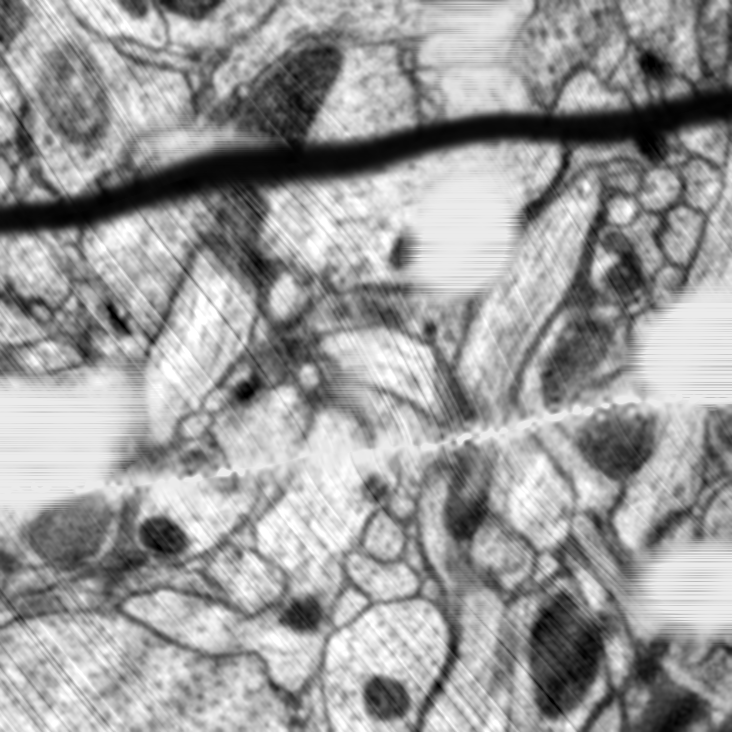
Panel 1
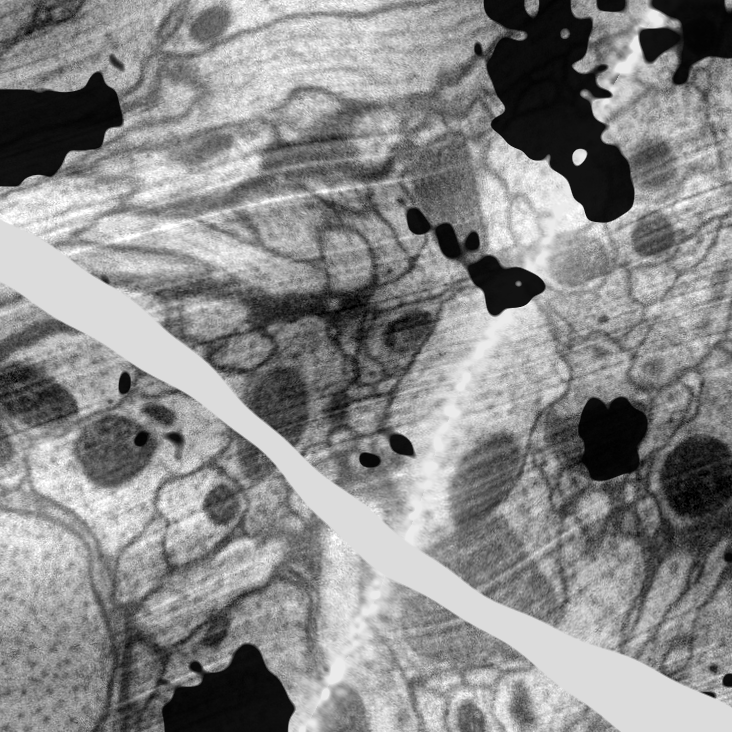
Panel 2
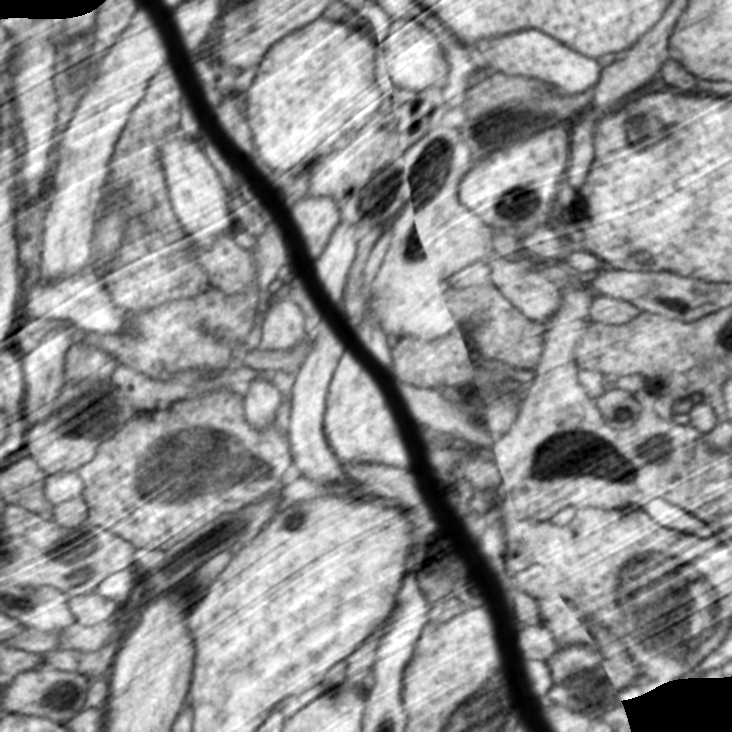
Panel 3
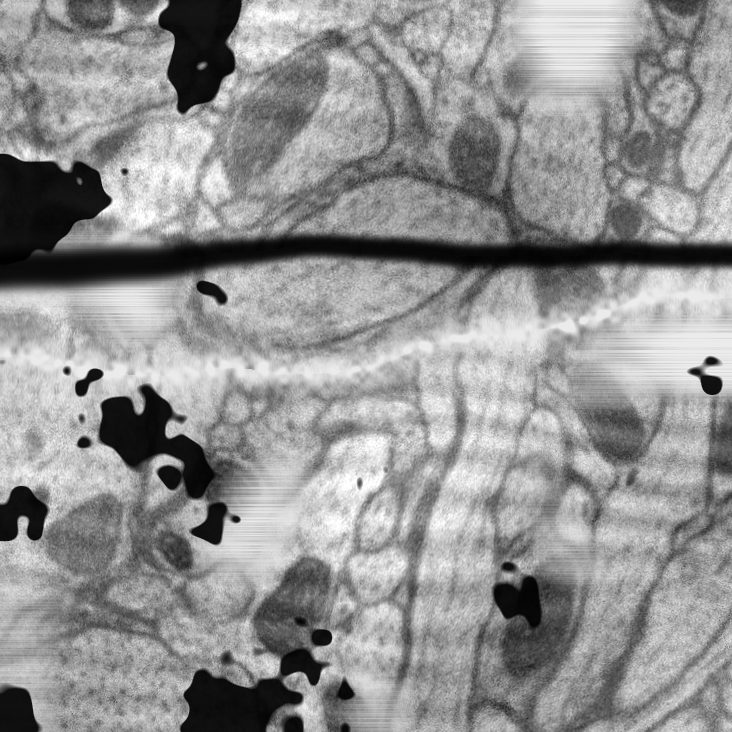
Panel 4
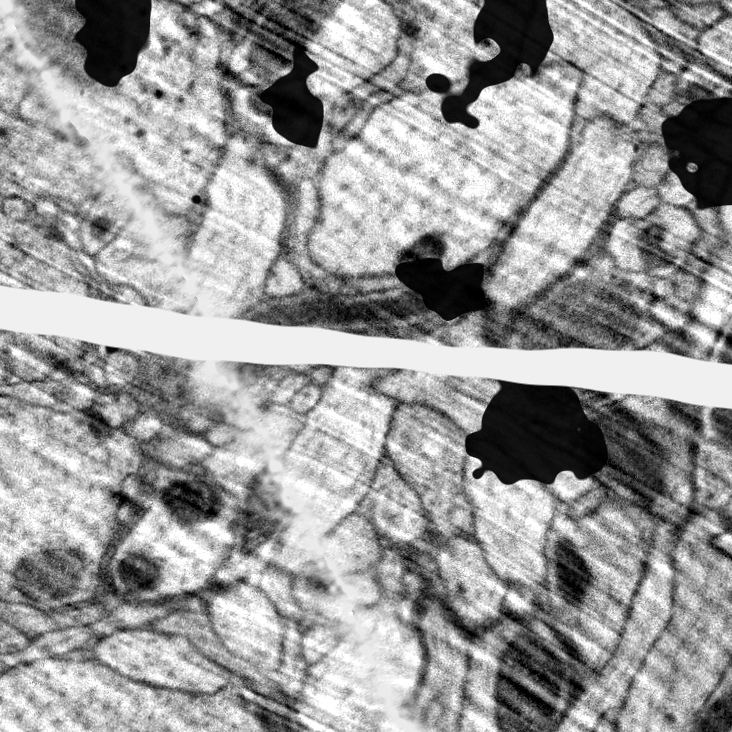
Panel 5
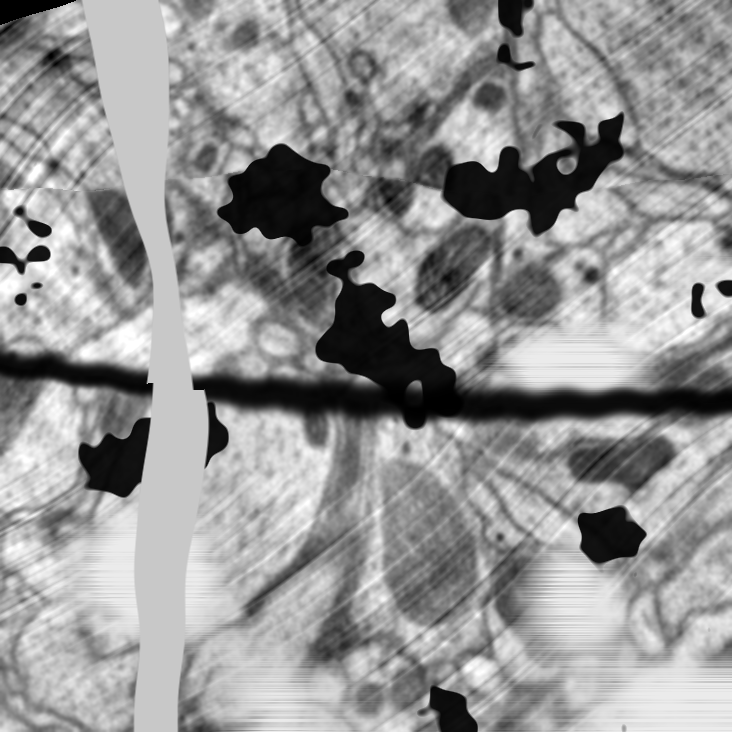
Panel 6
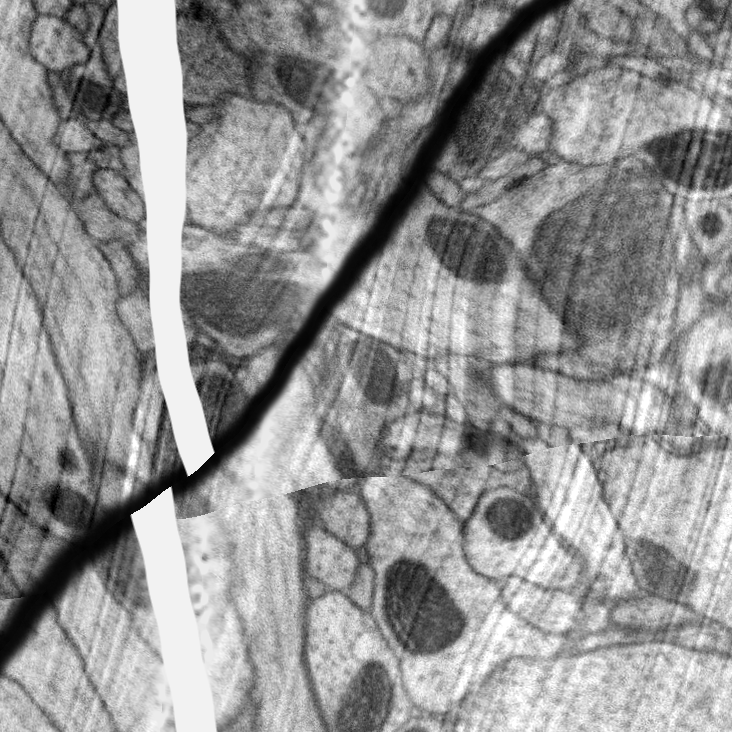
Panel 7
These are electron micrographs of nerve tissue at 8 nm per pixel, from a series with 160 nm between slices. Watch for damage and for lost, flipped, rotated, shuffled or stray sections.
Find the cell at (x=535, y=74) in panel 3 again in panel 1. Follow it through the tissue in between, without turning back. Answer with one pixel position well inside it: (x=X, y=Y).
(x=306, y=539)

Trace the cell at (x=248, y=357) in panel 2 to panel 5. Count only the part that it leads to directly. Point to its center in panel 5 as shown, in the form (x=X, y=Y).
(x=353, y=547)

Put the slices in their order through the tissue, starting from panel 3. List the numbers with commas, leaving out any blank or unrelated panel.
3, 6, 5, 1, 4, 7, 2

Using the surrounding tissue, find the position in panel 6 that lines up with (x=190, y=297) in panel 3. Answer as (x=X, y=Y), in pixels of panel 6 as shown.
(x=551, y=463)

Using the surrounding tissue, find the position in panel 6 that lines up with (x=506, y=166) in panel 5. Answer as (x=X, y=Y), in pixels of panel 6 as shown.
(x=272, y=520)

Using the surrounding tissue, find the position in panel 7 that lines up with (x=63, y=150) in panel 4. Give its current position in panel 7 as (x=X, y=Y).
(x=693, y=86)

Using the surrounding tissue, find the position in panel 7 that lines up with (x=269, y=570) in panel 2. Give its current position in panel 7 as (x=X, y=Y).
(x=581, y=491)

